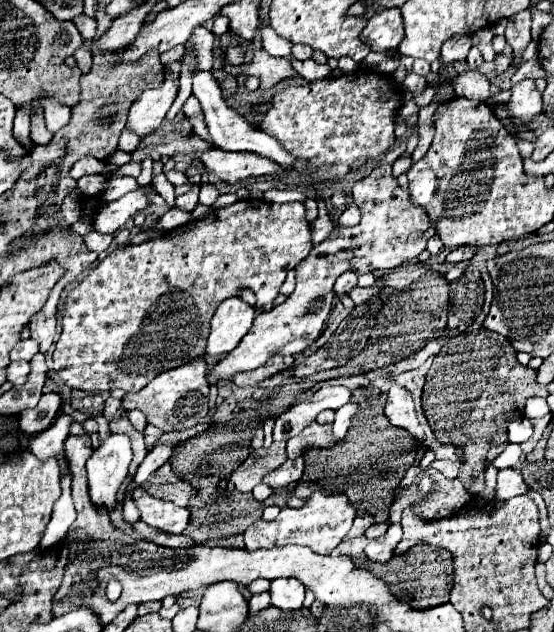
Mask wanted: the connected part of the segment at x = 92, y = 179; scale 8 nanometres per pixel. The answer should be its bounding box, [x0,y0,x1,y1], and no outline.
[77,175,105,195]

